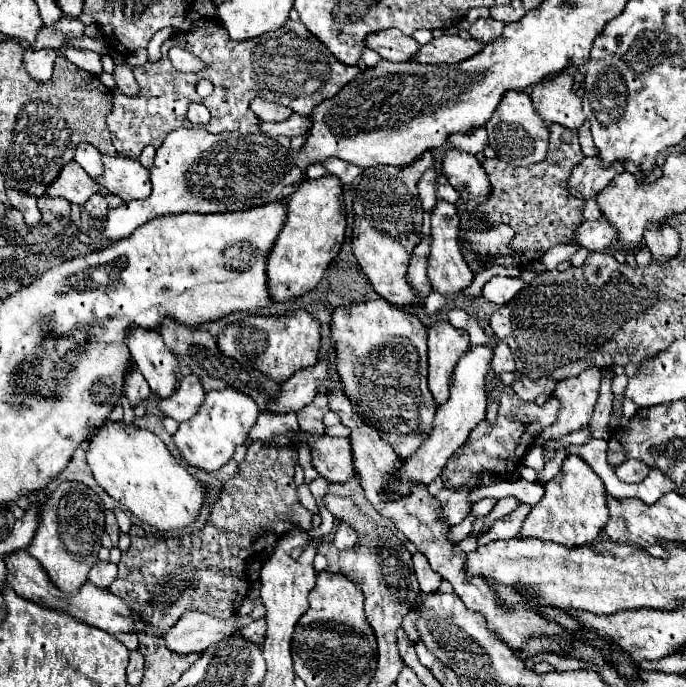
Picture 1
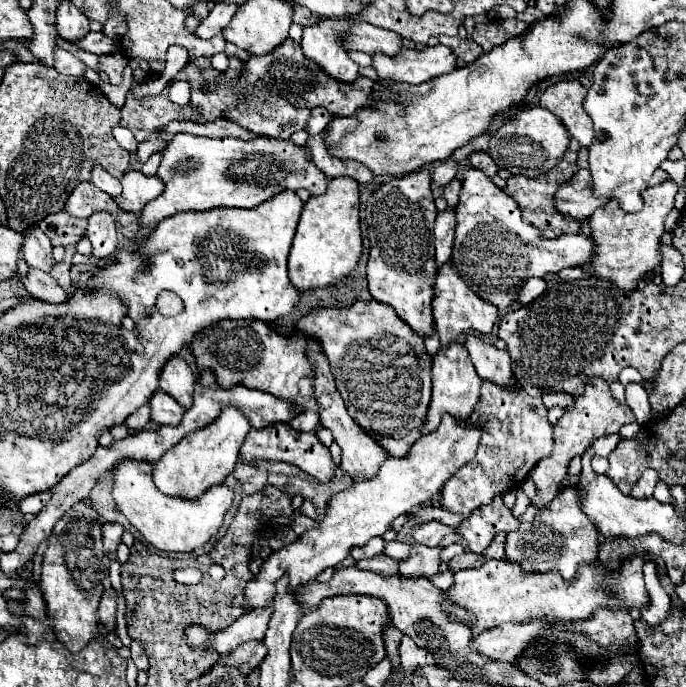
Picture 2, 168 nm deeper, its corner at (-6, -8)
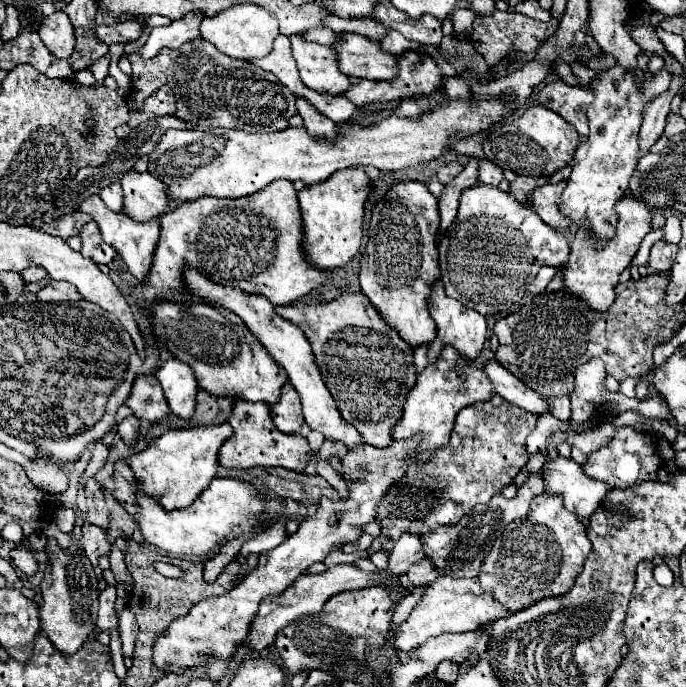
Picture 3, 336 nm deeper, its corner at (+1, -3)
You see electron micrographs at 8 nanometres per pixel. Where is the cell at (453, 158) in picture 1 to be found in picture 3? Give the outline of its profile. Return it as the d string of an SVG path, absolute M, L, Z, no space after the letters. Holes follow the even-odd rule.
M478 183L474 189L462 191L458 215L442 237L438 251L448 297L458 299L482 315L504 315L520 303L526 285L530 285L530 279L536 277L540 267L566 265L570 243L510 193Z

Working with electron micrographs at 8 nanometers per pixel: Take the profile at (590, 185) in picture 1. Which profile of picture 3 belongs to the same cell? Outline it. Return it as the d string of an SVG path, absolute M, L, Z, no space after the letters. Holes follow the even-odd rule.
M560 181L556 185L552 185L552 183L542 185L530 197L530 207L540 215L540 219L546 225L550 225L554 229L566 229L572 223L572 221L568 221L568 217L564 217L564 213L560 213L560 207L558 207L564 185L566 185L566 181Z

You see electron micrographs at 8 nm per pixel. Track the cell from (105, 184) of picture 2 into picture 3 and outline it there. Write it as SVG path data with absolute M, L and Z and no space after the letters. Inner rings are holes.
M112 183L112 185L104 187L104 189L100 191L100 197L104 199L104 203L106 203L108 209L112 209L112 211L122 211L122 187L120 187L120 185Z

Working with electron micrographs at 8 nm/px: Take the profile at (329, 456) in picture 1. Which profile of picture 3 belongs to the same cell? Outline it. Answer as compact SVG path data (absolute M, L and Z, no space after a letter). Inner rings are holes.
M238 399L234 403L232 415L226 419L234 433L232 437L222 445L218 461L222 467L228 469L250 469L250 467L286 467L292 471L302 471L308 463L308 455L310 455L310 445L308 439L300 433L280 433L276 429L276 425L272 425L272 417L270 417L270 407L266 403L252 403L252 401L244 401Z

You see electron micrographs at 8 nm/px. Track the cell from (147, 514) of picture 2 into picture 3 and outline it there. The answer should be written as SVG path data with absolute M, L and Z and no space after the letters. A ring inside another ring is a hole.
M214 477L208 489L184 509L166 511L158 505L156 499L148 497L142 491L140 481L132 479L134 497L136 497L136 515L134 521L150 545L156 545L162 553L180 557L180 555L208 555L214 547L224 539L238 539L246 535L250 539L250 529L256 525L256 517L266 509L264 499L256 493L256 489L240 479L230 477Z

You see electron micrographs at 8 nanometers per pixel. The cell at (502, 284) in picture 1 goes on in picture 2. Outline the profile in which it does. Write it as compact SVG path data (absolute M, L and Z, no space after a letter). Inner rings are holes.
M531 278L531 280L523 286L523 290L519 292L517 302L521 302L521 304L529 304L531 300L539 298L545 290L547 290L547 282L545 282L543 278Z

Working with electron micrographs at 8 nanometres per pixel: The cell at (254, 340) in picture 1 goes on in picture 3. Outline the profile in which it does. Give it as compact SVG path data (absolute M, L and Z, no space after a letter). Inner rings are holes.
M192 301L194 305L180 303L156 303L152 311L152 329L156 339L166 343L168 351L192 367L196 381L202 389L216 397L234 397L246 401L264 401L274 405L278 401L280 389L286 385L288 377L270 353L248 333L248 327L236 313L202 301Z

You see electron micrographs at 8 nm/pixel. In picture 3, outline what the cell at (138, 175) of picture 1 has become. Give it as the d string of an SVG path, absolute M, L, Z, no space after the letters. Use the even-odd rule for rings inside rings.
M128 171L122 181L124 189L124 213L136 221L150 221L160 217L166 207L166 187L160 179L154 175L138 173L138 171Z

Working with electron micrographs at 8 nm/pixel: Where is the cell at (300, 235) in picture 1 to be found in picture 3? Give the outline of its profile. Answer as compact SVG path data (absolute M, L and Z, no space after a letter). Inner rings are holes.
M342 169L332 173L324 183L304 187L298 193L302 211L302 251L306 261L320 269L344 267L362 245L364 201L370 191L370 179L362 169Z

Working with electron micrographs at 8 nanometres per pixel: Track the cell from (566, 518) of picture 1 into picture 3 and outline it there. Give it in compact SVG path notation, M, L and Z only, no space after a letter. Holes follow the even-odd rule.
M542 493L532 501L528 517L512 521L512 525L508 525L508 529L496 539L496 545L492 545L488 557L482 563L480 585L484 587L484 591L492 591L494 597L510 611L520 611L544 597L558 597L568 593L574 585L574 579L580 575L588 553L590 539L586 535L586 525L580 521L580 517L564 509L560 495Z

